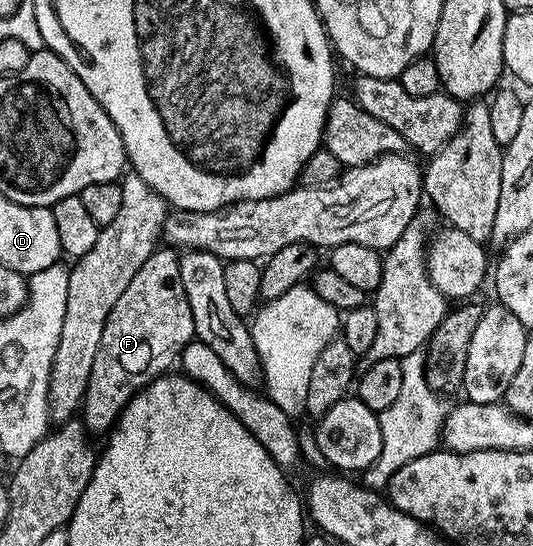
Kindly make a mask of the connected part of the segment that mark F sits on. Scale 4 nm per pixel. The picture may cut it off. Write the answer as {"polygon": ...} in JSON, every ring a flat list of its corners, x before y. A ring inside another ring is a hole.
{"polygon":[[158,247,139,266,135,278,123,290,119,302,111,306,111,314,107,314,107,322,103,326,103,338,99,338,99,350,95,354,95,362,91,365,91,378,87,382,85,397,81,399,79,409,80,419,85,425,85,431,94,437,104,437,116,425,122,410,131,402,131,398,141,389,168,373,172,364,181,359,188,344,193,343,193,319,191,318,191,302,187,302,187,290,183,290,183,277,179,274,181,261,178,253,172,247]]}

